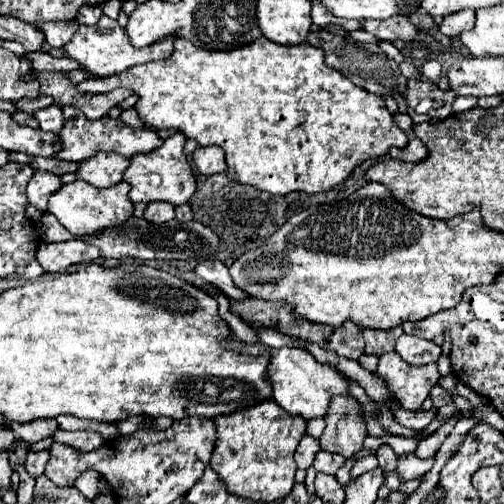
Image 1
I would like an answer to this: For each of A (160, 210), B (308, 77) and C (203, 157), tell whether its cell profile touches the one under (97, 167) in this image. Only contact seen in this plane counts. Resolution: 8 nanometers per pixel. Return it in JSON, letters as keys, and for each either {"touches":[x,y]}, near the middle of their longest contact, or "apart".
{"A":"apart","B":{"touches":[126,169]},"C":"apart"}

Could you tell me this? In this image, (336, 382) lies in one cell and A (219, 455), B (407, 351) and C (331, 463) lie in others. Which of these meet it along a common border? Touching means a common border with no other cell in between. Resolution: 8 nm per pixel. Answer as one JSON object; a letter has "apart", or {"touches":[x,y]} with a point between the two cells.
{"A":{"touches":[287,411]},"B":"apart","C":"apart"}

